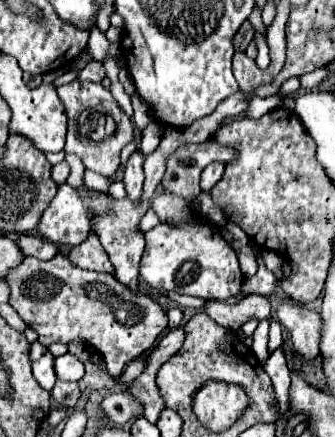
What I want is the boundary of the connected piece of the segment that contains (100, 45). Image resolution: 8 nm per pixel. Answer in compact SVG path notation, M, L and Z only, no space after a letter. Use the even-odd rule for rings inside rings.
M92 25L92 29L90 29L90 41L88 41L88 51L92 53L92 59L96 59L96 61L102 61L106 55L112 55L112 57L116 57L118 53L120 53L120 49L118 49L118 45L114 45L114 43L108 43L108 39L98 31L98 27L96 25Z

